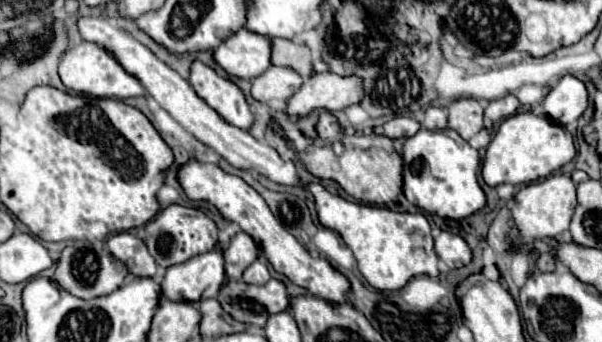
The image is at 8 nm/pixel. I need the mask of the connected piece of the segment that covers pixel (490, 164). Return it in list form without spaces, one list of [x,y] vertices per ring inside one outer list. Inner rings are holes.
[[[518,112],[500,124],[496,136],[486,148],[482,176],[488,186],[530,184],[560,170],[574,156],[574,138],[564,126],[556,124],[552,118],[536,116],[534,112]]]

